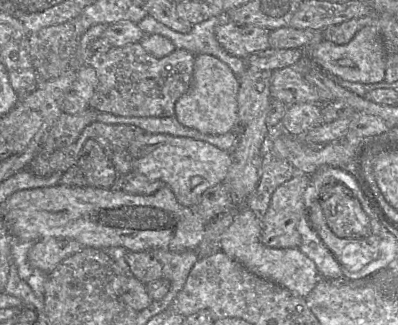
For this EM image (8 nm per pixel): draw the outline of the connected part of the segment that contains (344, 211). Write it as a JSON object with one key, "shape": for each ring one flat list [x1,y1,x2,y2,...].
{"shape":[[328,179,320,190,320,205,330,230,340,238,364,238,370,234,370,219,359,199,345,184]]}

